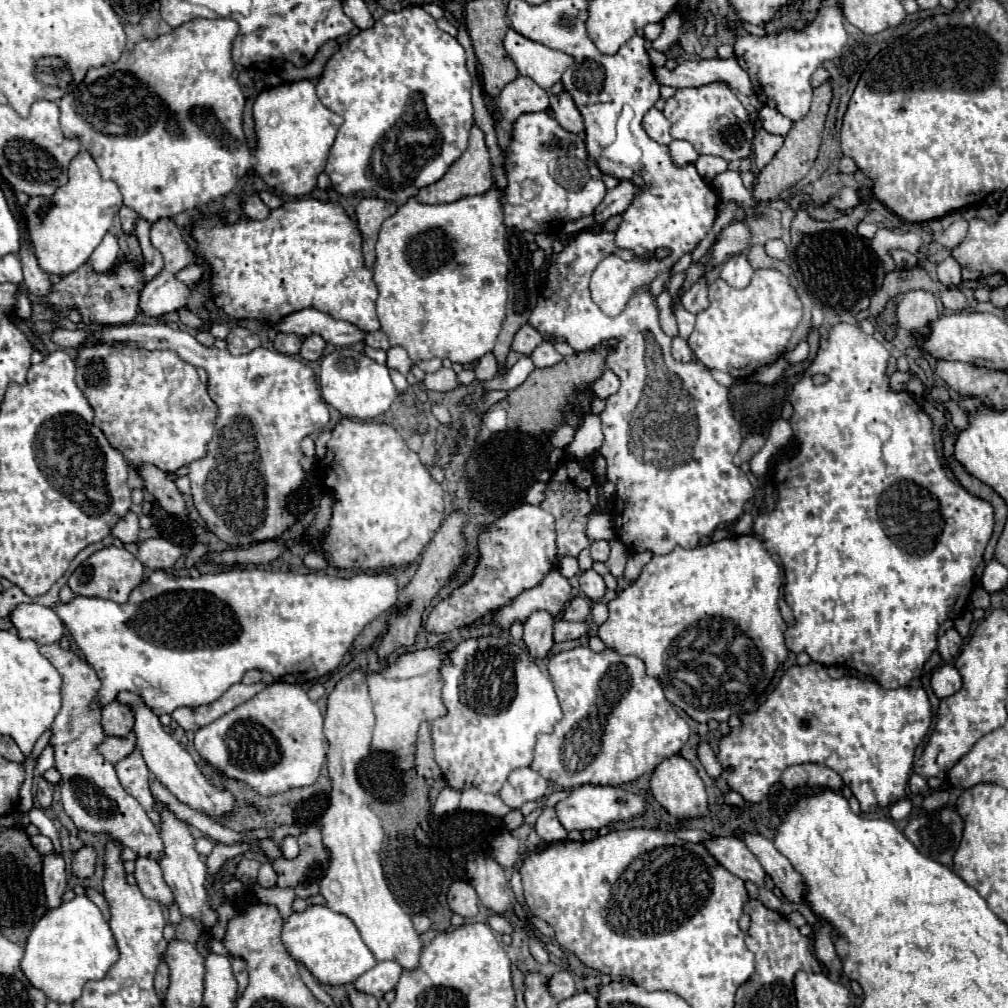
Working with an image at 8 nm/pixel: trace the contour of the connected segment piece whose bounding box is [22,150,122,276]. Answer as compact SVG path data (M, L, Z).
M80 152L70 162L70 180L52 196L34 196L22 208L26 230L38 258L38 266L46 274L66 276L88 262L92 252L110 230L114 216L122 206L122 194L114 182L102 180L96 162L88 152Z

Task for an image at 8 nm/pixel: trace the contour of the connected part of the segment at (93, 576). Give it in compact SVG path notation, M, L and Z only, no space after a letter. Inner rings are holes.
M106 546L94 552L82 566L74 570L74 574L68 578L68 586L76 596L100 596L124 604L130 592L142 582L142 576L144 576L144 566L134 558L134 554L130 554L124 548Z

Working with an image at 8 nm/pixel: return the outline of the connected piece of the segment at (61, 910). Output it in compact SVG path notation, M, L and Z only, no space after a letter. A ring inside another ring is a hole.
M76 896L74 900L48 910L32 928L20 970L34 988L48 996L48 1000L72 1004L80 998L82 986L90 980L102 980L116 960L118 948L102 912L86 896Z

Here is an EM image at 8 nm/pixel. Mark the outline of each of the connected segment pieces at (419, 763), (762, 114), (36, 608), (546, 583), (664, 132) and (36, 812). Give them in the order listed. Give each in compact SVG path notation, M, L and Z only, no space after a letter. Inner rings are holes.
M422 722L416 742L416 772L424 778L438 778L440 768L432 758L432 744L430 744L430 724Z
M762 106L762 110L758 112L758 118L760 118L764 130L768 130L772 134L780 134L780 136L786 136L792 126L792 120L778 114L778 110L774 110L770 106Z
M22 604L10 612L10 622L18 630L22 640L34 640L38 644L60 642L64 628L62 620L52 608L40 604Z
M550 570L538 586L524 590L512 602L500 608L494 624L500 628L510 628L514 620L526 620L536 610L548 610L552 616L558 616L570 600L570 592L570 582L558 570Z
M656 108L648 110L644 120L642 120L642 128L646 130L646 134L656 140L656 142L662 142L662 144L670 144L672 138L670 138L670 122L664 118L664 114Z
M32 808L32 810L28 812L28 818L30 818L30 822L32 822L32 824L42 832L42 834L46 834L48 838L52 838L52 842L54 842L54 850L56 850L56 852L60 852L58 830L54 828L52 820L44 814L44 810L42 810L42 808Z

